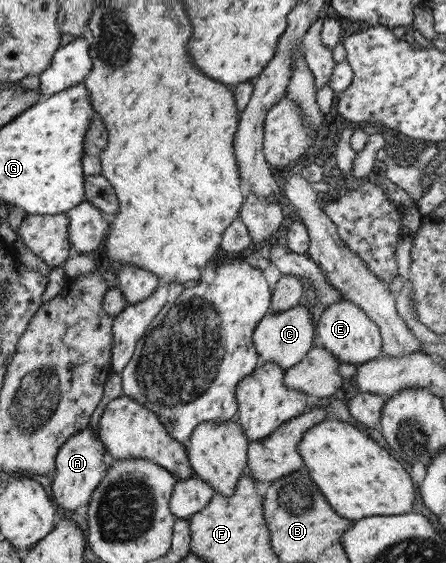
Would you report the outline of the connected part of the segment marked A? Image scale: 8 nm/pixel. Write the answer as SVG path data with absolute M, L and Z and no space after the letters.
M96 427L85 428L70 435L59 446L57 455L55 455L54 471L50 481L52 501L65 511L73 511L81 505L87 505L95 487L105 475L107 464L106 451L98 438Z

